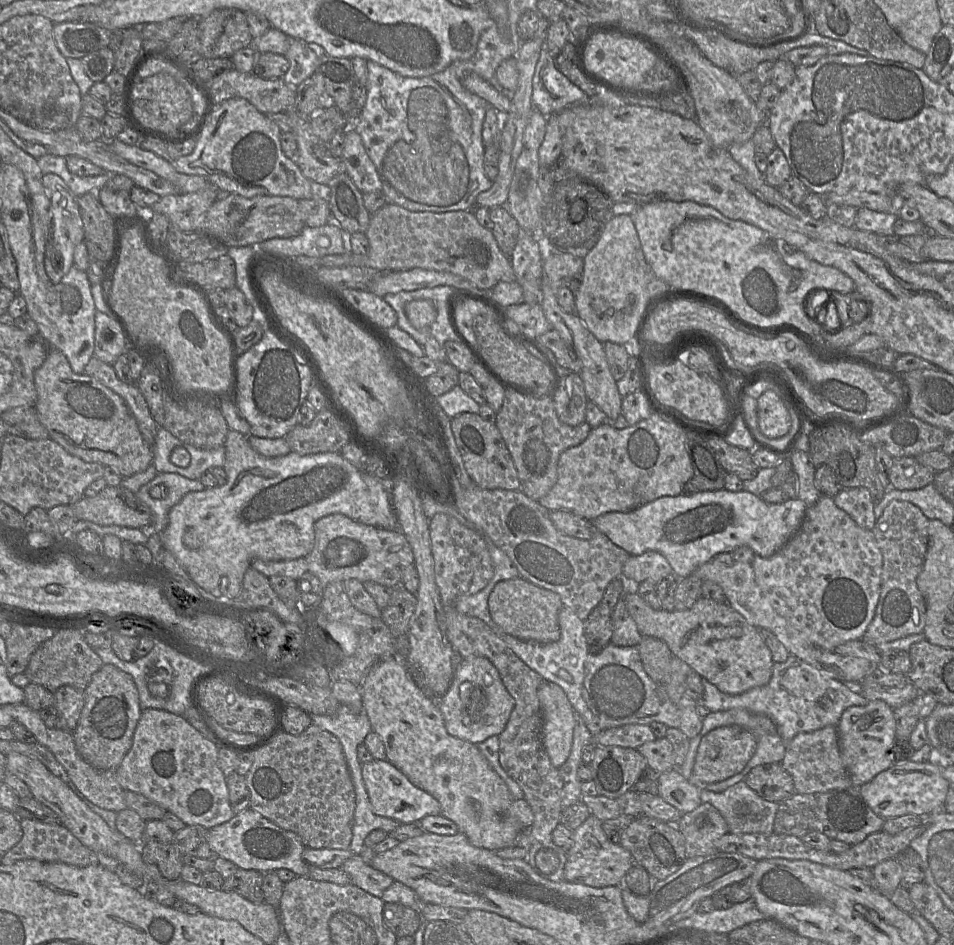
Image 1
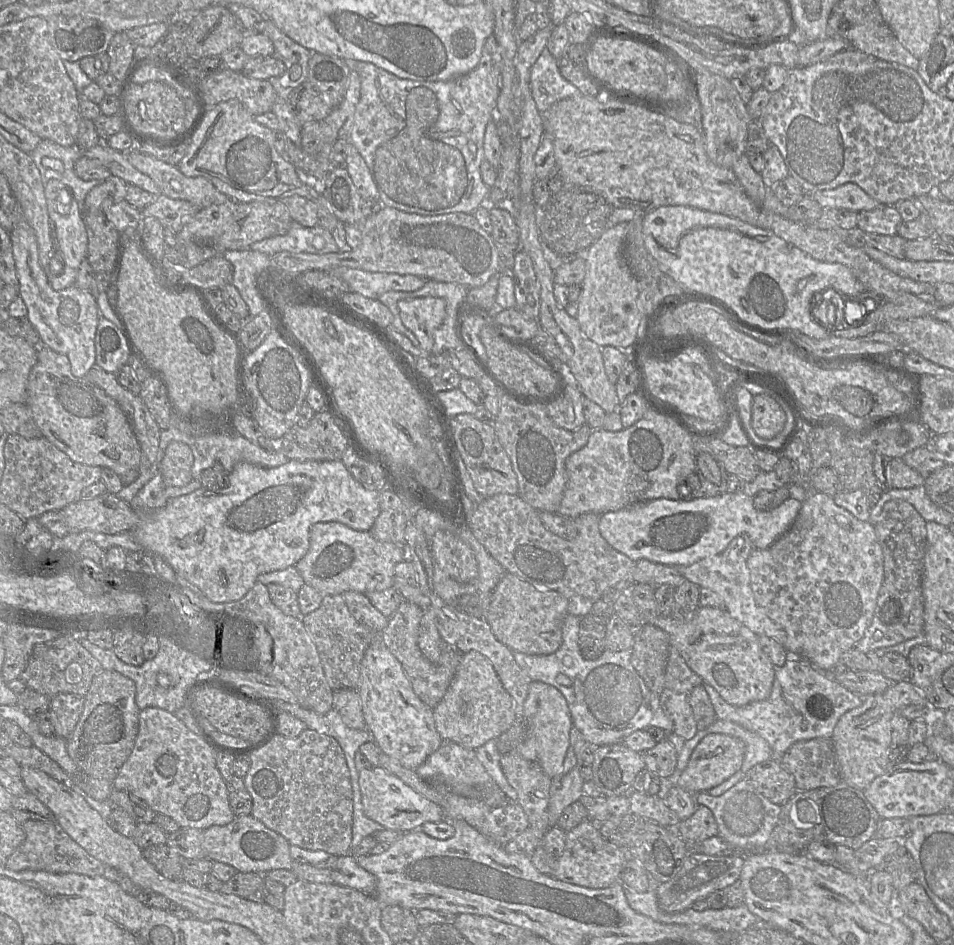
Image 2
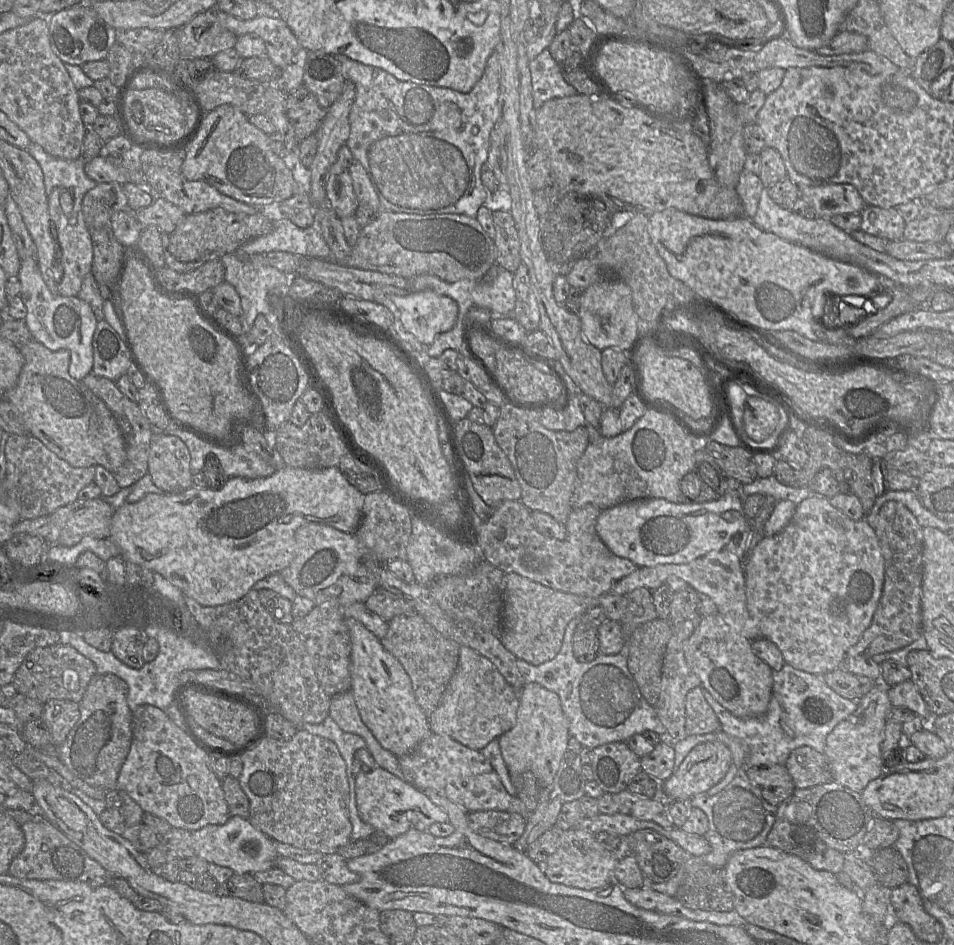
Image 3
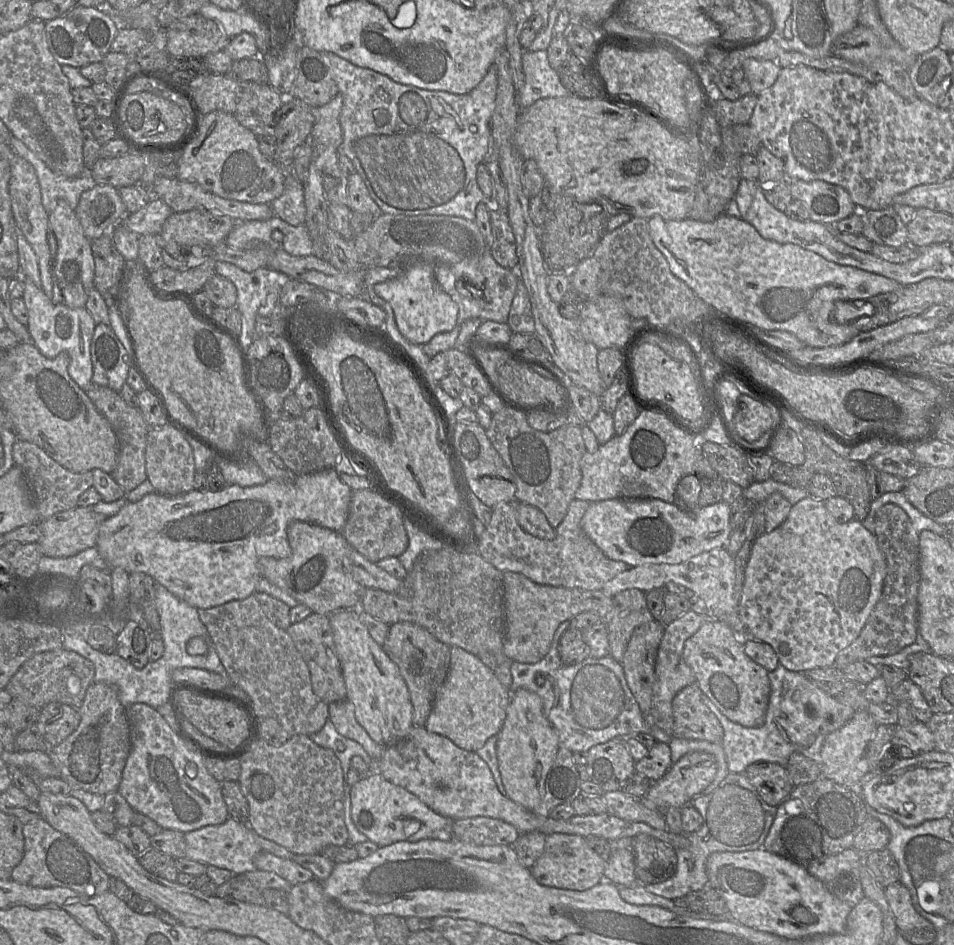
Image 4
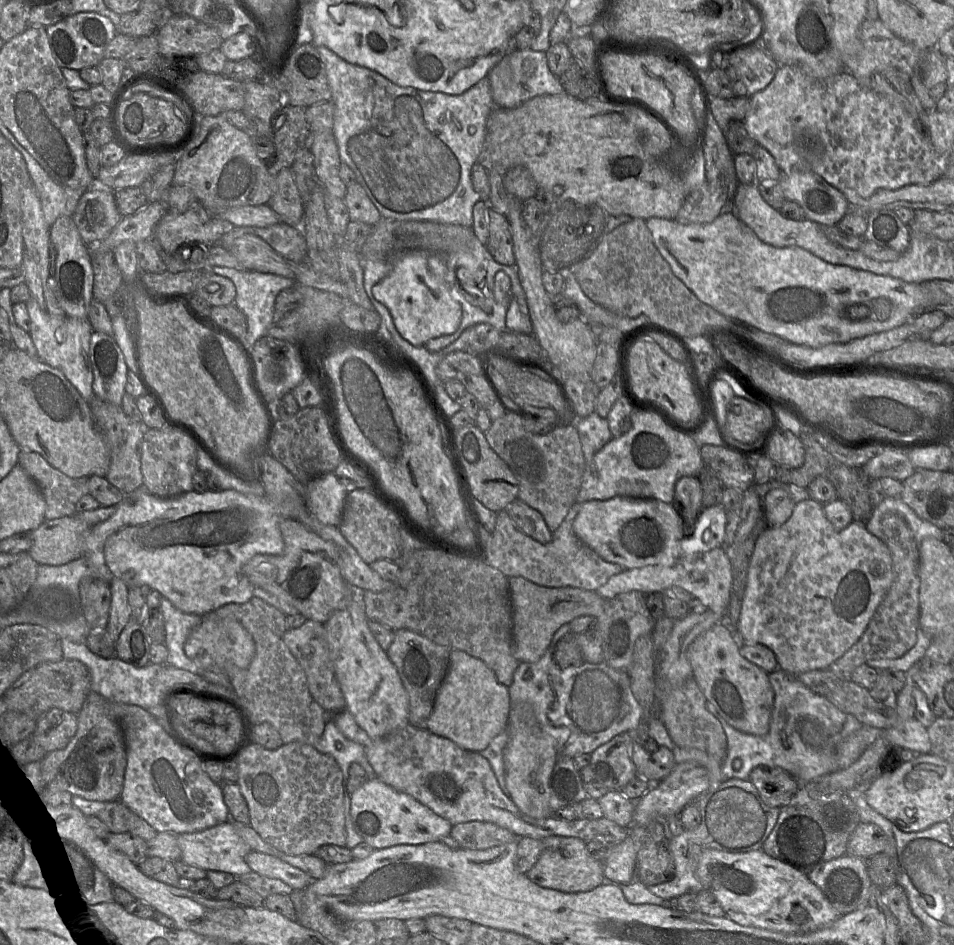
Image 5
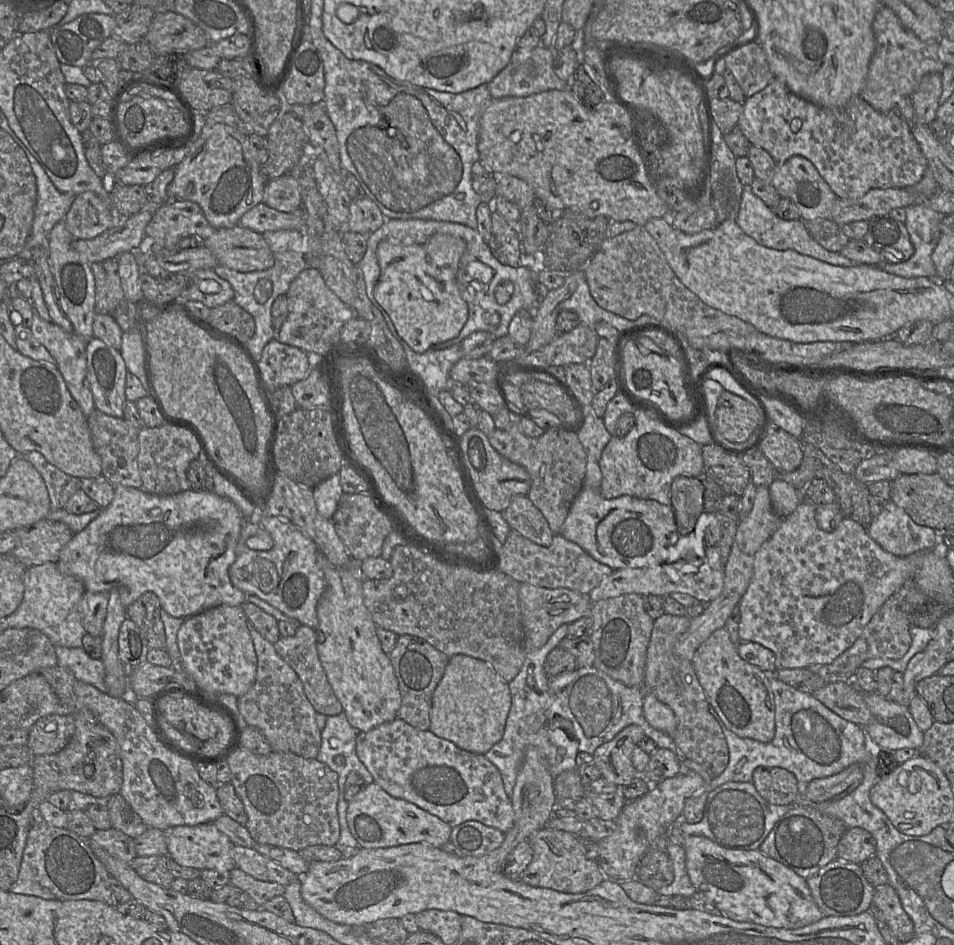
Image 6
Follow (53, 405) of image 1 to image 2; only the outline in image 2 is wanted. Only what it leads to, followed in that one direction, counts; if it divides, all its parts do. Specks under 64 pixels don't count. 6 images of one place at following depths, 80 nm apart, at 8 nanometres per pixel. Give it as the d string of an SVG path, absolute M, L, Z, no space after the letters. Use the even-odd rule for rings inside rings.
M45 345L36 346L36 351L37 362L28 376L24 404L30 409L42 437L54 444L74 462L109 468L119 476L132 469L138 469L141 459L140 446L118 404L85 377L73 376L67 356L57 353Z

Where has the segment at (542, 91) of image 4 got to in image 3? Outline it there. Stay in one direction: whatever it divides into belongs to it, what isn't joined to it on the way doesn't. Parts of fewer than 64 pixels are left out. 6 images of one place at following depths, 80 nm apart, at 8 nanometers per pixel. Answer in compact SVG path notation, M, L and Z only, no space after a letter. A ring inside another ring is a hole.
M548 49L543 50L529 63L532 96L535 111L554 98L574 96L577 91L562 75L561 67Z

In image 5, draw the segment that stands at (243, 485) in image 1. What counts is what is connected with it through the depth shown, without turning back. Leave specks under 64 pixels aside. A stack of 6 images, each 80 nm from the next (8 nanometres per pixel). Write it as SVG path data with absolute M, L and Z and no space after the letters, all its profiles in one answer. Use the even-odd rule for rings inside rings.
M334 472L305 484L306 506L325 525L339 526L347 494L347 489ZM139 489L133 491L129 498L125 498L118 504L116 512L107 520L90 528L85 539L85 553L83 557L87 561L87 565L92 571L92 577L109 583L113 579L122 580L128 587L137 587L147 585L152 590L158 591L164 598L168 599L178 610L196 614L199 616L217 610L223 605L236 603L243 604L249 602L253 598L253 590L255 586L243 574L243 566L255 555L274 555L283 554L285 544L279 528L283 517L279 514L279 507L270 502L266 496L255 496L252 494L244 494L236 490L222 491L190 491L185 494L173 498L160 498L149 492L139 492Z

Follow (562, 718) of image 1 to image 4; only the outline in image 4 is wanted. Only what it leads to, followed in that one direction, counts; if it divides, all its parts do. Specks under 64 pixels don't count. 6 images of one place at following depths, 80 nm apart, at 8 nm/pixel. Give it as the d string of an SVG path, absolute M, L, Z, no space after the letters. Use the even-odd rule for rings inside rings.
M519 689L511 694L498 738L497 758L507 796L536 813L546 793L546 780L560 747L558 733L544 715L542 700L536 693Z

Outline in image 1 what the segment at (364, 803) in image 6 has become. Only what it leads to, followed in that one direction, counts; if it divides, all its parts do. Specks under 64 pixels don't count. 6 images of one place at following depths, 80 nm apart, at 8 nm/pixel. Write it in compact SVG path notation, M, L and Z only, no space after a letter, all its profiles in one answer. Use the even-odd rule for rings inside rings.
M387 759L372 760L362 764L362 777L373 812L392 818L400 824L419 823L428 815L440 815L440 803L426 791L416 787Z

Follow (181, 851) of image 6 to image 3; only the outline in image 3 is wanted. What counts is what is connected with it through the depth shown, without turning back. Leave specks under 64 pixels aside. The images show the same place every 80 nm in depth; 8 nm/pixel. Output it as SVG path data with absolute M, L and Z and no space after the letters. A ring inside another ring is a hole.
M231 816L225 824L210 824L191 831L195 856L208 863L228 867L236 874L253 874L275 867L278 857L273 839L253 826L247 818Z

